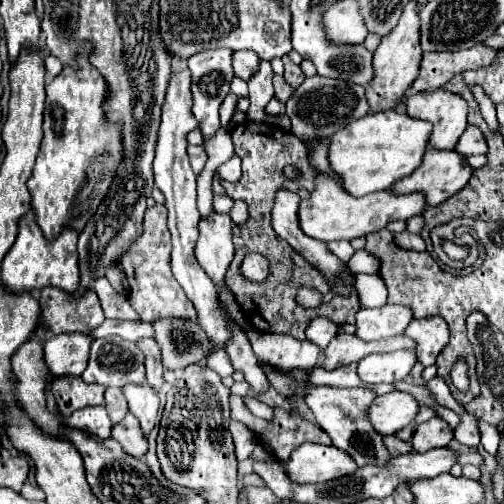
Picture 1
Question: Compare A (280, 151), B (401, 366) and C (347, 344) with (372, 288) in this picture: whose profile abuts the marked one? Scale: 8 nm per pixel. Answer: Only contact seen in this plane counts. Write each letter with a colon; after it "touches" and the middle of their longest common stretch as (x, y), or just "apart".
A: touches (358, 300)
B: apart
C: apart

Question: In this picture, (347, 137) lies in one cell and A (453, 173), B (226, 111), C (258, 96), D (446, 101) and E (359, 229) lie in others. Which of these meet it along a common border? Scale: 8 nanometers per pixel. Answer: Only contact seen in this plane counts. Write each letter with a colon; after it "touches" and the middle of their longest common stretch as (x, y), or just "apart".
A: touches (413, 171)
B: apart
C: apart
D: touches (423, 119)
E: touches (352, 192)

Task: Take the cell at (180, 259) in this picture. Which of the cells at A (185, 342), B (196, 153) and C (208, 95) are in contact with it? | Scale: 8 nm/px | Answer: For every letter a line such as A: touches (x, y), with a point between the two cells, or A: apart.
A: touches (206, 332)
B: touches (189, 160)
C: touches (191, 95)

